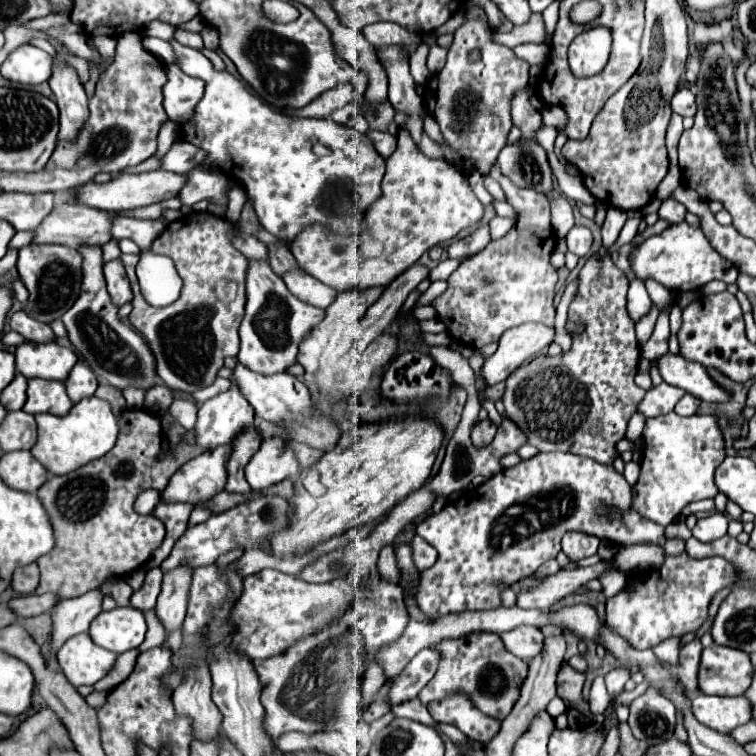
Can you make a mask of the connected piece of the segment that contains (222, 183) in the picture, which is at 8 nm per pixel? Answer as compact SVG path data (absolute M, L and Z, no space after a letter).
M192 169L188 173L186 187L180 191L180 199L184 205L194 205L198 201L210 201L228 209L228 177L218 171L200 171Z

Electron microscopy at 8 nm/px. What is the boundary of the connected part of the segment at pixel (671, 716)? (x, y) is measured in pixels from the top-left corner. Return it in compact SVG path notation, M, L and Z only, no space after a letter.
M648 689L644 695L632 701L628 725L636 739L644 739L650 745L656 745L672 737L676 709L656 689Z

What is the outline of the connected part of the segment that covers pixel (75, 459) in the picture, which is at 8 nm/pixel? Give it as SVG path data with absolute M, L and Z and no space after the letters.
M86 397L78 401L68 415L56 417L56 415L36 415L38 423L38 441L32 447L34 455L38 455L40 463L46 463L46 469L54 475L70 473L92 459L98 459L106 455L118 437L118 421L110 409L108 401L102 401L98 397Z

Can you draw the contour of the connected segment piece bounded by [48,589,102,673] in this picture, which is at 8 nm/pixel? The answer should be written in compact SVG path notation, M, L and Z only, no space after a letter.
M88 591L86 595L66 599L54 605L50 611L52 617L52 643L50 643L50 669L60 673L56 653L58 649L74 635L86 633L90 629L90 623L96 619L96 615L102 611L102 593L100 591Z

